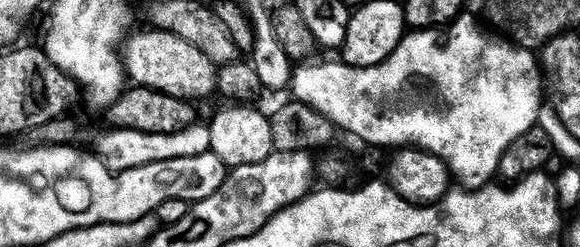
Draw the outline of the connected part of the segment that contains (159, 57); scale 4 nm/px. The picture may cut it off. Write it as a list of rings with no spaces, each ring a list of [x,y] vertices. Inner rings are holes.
[[[136,32],[125,45],[125,73],[136,86],[144,89],[156,89],[165,95],[173,95],[182,101],[200,103],[206,97],[215,97],[219,69],[206,55],[201,55],[197,47],[177,39],[172,33]]]

